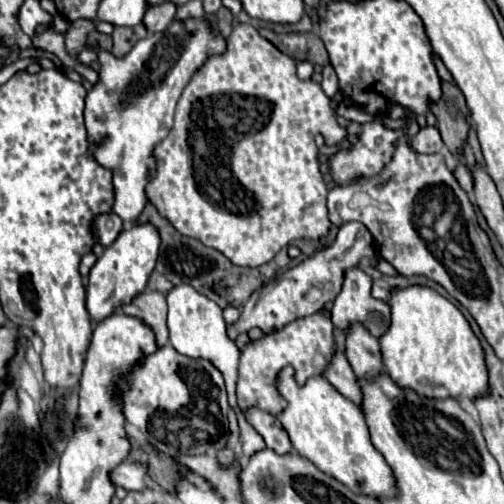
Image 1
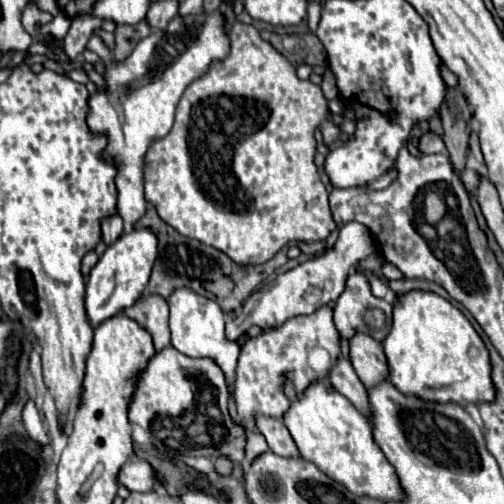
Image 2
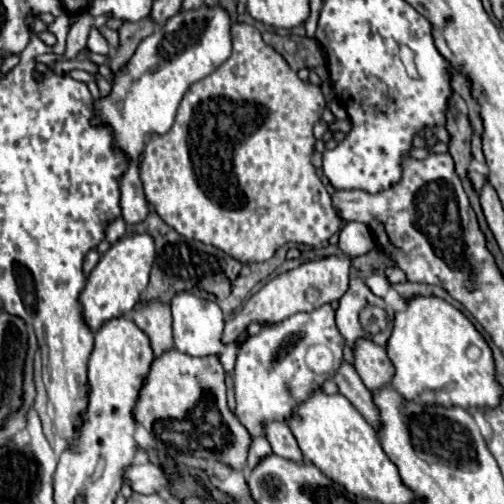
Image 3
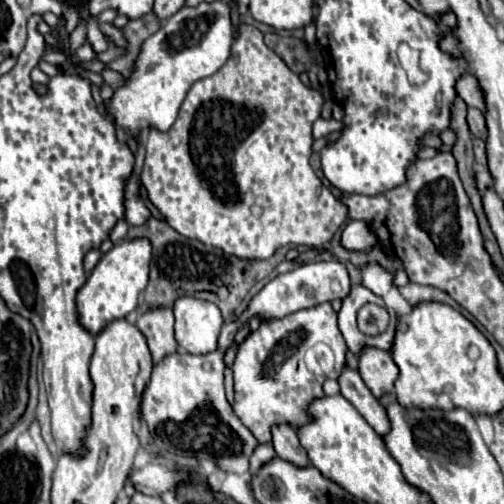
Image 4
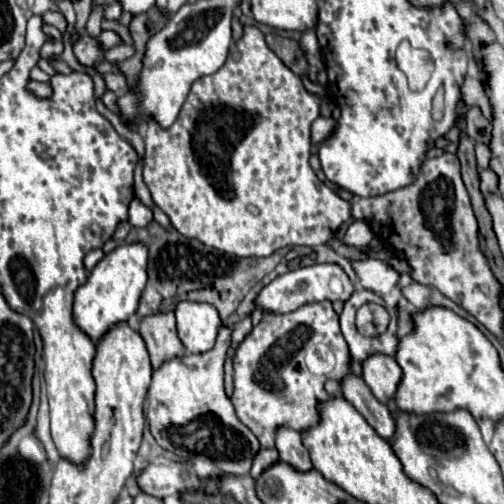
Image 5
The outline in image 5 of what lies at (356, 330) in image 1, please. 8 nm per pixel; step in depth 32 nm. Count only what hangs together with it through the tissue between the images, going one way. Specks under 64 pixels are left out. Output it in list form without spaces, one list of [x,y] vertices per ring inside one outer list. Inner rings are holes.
[[[374,354],[370,358],[366,358],[362,362],[362,378],[364,382],[370,386],[372,394],[384,402],[384,404],[390,404],[394,400],[394,394],[396,394],[396,384],[400,384],[400,366],[396,364],[394,358],[390,356],[384,356],[384,354]]]

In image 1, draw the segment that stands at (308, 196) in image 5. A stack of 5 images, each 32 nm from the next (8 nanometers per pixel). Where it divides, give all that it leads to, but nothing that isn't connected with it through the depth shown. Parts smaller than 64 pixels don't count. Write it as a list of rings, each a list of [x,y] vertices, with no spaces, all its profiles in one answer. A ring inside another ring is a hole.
[[[238,24],[228,36],[226,54],[208,58],[184,88],[174,128],[152,150],[156,172],[148,180],[146,196],[180,234],[220,250],[236,266],[262,266],[288,242],[302,238],[320,240],[332,228],[326,206],[328,190],[318,168],[316,134],[332,142],[346,138],[346,130],[336,122],[336,114],[320,84],[300,80],[292,58],[264,40],[256,28]]]

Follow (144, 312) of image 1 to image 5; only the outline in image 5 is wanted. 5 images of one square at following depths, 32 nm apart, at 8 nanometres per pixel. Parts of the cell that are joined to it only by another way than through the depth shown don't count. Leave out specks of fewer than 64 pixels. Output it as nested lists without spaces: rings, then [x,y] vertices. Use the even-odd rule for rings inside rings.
[[[154,314],[140,320],[140,336],[146,342],[152,368],[160,368],[164,360],[172,360],[172,356],[184,356],[184,344],[176,336],[176,320],[174,314]]]

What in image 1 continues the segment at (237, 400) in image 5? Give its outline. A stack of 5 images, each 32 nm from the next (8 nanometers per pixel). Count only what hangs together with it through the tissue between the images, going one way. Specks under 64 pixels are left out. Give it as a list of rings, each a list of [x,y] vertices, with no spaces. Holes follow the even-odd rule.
[[[320,310],[312,316],[304,316],[300,320],[294,320],[292,324],[286,324],[284,328],[276,332],[268,332],[258,340],[250,340],[246,348],[240,354],[238,364],[238,382],[236,382],[236,396],[238,396],[238,408],[242,414],[248,412],[248,408],[260,408],[262,412],[268,412],[272,416],[278,416],[286,408],[286,400],[280,396],[276,388],[278,372],[286,366],[294,368],[294,376],[298,384],[306,384],[308,378],[316,376],[318,370],[312,366],[312,356],[316,350],[322,352],[336,352],[334,344],[334,324],[330,320],[330,312]]]

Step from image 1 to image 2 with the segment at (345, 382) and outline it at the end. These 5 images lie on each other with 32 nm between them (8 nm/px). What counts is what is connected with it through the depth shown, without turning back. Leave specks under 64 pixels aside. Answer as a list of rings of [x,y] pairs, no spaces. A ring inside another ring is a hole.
[[[340,358],[338,364],[330,370],[328,380],[334,384],[334,388],[344,394],[368,420],[372,418],[372,410],[368,408],[368,392],[366,386],[360,382],[360,378],[356,376],[350,360]]]

